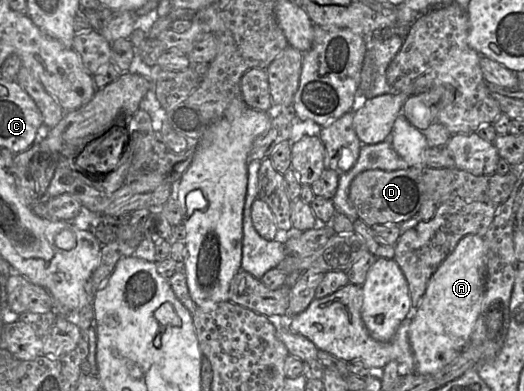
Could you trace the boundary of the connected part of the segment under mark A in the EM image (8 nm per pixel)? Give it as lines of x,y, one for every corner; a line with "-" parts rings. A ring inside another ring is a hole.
469,234
458,242
430,278
408,331
415,358
415,373
432,375
439,372
468,346
481,312
486,263
487,246
484,237

